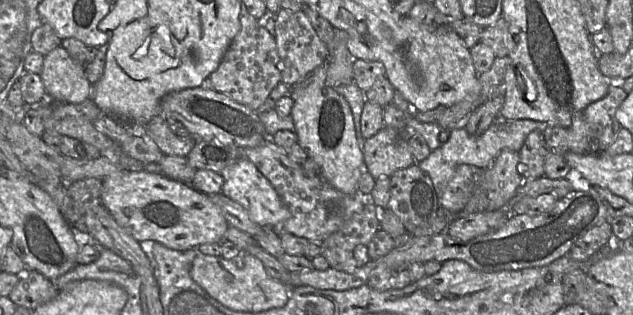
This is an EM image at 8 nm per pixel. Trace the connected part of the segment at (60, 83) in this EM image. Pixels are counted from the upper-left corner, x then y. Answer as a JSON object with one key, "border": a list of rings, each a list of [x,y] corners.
{"border":[[[61,45],[44,56],[40,78],[47,97],[54,102],[76,104],[90,98],[92,84],[87,80],[85,66],[75,62]]]}

